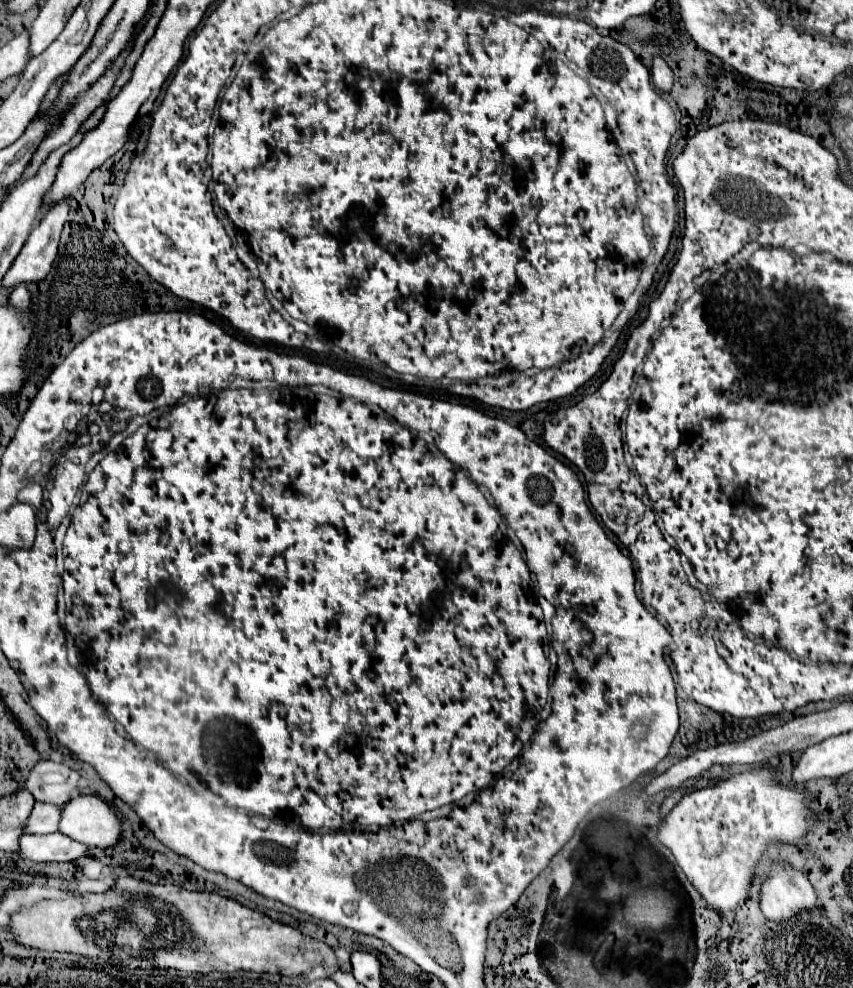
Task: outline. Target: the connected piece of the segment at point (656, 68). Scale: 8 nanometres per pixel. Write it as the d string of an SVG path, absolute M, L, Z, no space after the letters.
M653 57L653 67L651 67L651 79L657 89L661 91L671 91L673 87L673 71L665 63L663 57Z

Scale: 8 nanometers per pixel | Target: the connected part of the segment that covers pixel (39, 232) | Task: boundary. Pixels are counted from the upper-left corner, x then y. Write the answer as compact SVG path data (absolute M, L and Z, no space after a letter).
M61 199L57 201L55 205L51 205L43 217L39 219L39 223L35 225L35 229L31 231L29 239L25 241L19 257L13 261L11 269L7 271L7 275L3 277L3 285L5 287L15 287L15 285L21 285L21 283L37 283L41 279L47 277L49 269L51 269L51 263L57 255L57 243L59 243L59 235L61 235L61 229L65 225L65 219L67 219L67 213L69 213L69 199Z

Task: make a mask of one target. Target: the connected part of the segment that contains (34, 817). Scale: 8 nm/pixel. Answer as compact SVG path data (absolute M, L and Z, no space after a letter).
M37 801L27 821L27 833L57 833L59 819L61 819L61 809L57 805Z

